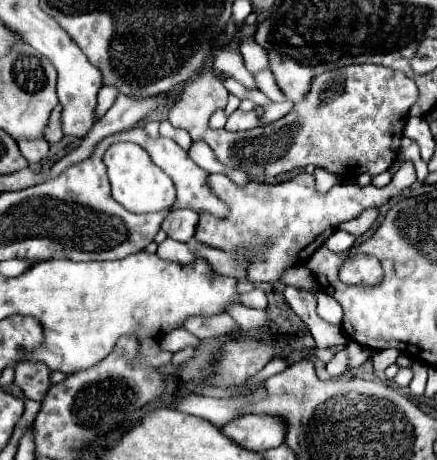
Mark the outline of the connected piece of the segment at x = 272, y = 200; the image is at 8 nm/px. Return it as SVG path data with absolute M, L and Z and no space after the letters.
M405 162L401 170L393 176L391 184L385 188L375 186L357 186L357 184L337 184L329 194L317 194L313 174L299 174L293 180L281 184L257 184L249 182L249 186L241 188L231 182L225 174L211 174L209 186L211 190L225 202L229 202L229 218L213 218L211 214L199 214L199 224L195 238L207 246L231 252L243 252L245 248L255 248L261 244L269 244L263 256L253 258L251 266L247 268L247 278L251 282L275 282L283 274L287 266L305 264L313 252L317 252L329 234L337 230L341 222L357 218L363 210L385 204L391 196L401 194L403 190L411 188L415 182L415 168L413 162Z

